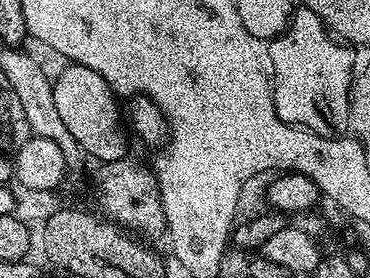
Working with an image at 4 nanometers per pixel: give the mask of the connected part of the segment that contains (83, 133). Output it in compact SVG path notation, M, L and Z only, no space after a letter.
M71 63L54 77L52 82L54 106L58 107L59 116L66 123L74 139L85 154L97 157L97 162L122 160L129 156L128 137L125 122L122 120L122 105L117 94L98 75L98 71L90 71L90 67L82 67Z

